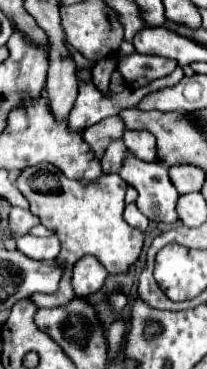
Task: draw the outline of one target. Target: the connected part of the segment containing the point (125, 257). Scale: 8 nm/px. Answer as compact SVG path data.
M34 165L20 171L16 179L16 187L30 203L30 211L40 217L40 223L54 231L60 239L60 253L56 261L62 263L62 279L56 293L30 295L36 307L58 307L70 303L74 299L74 289L70 285L72 265L84 257L94 255L102 261L108 273L124 273L140 255L144 235L138 229L132 229L124 221L124 195L126 195L126 181L118 175L104 175L102 179L94 181L94 185L82 185L82 181L70 181L58 173L52 165Z

